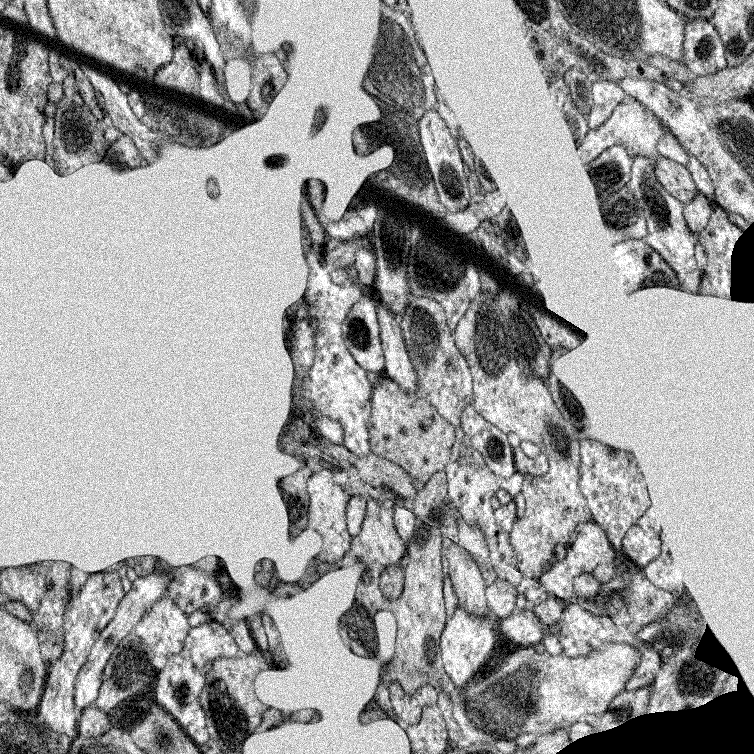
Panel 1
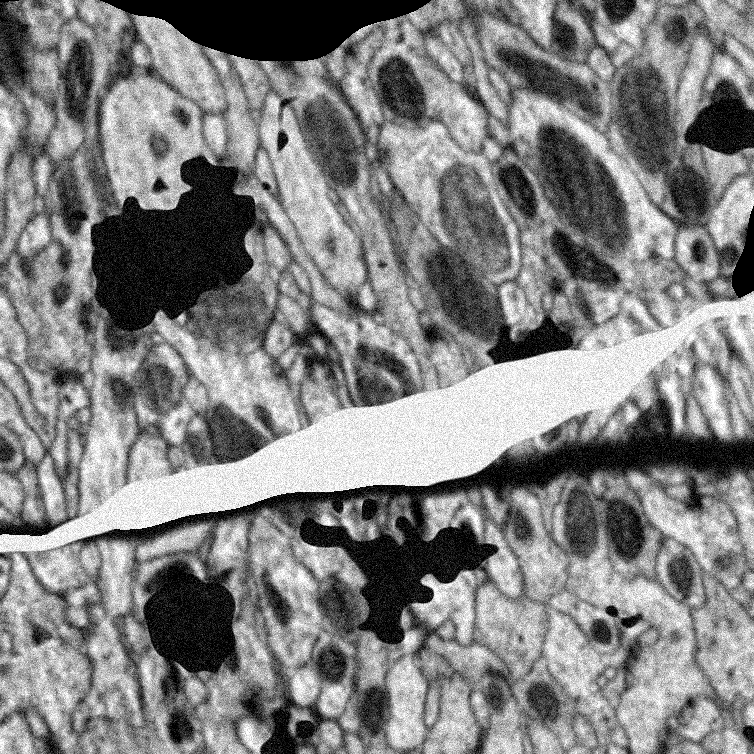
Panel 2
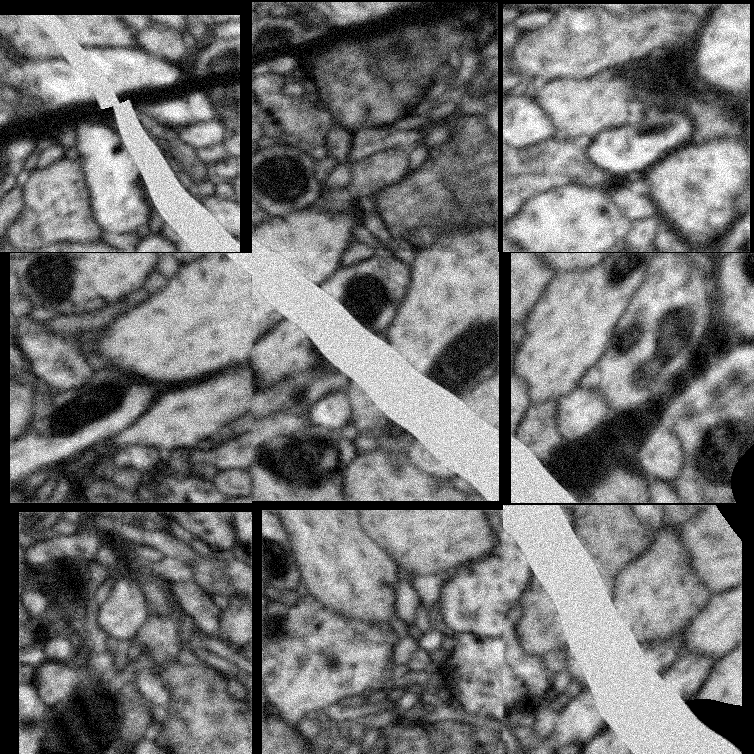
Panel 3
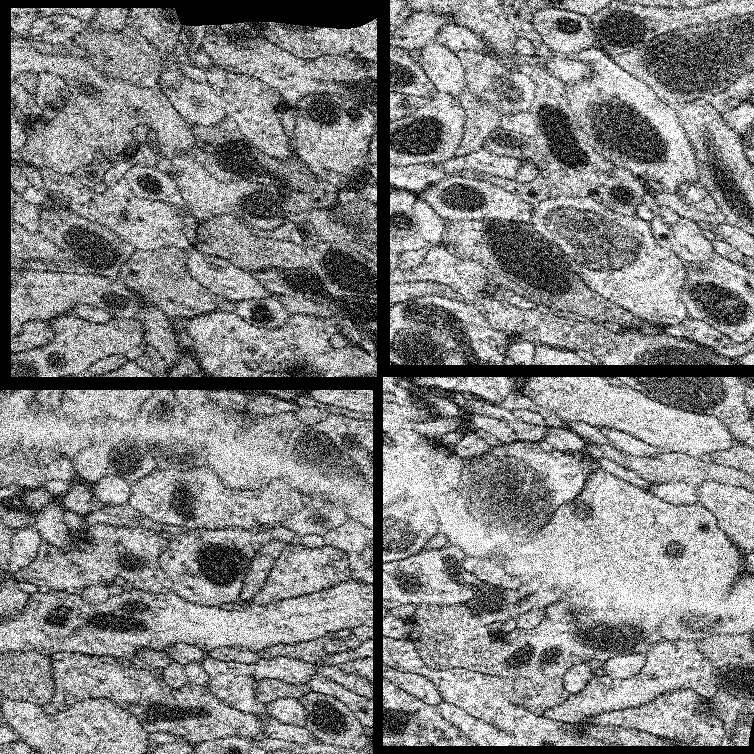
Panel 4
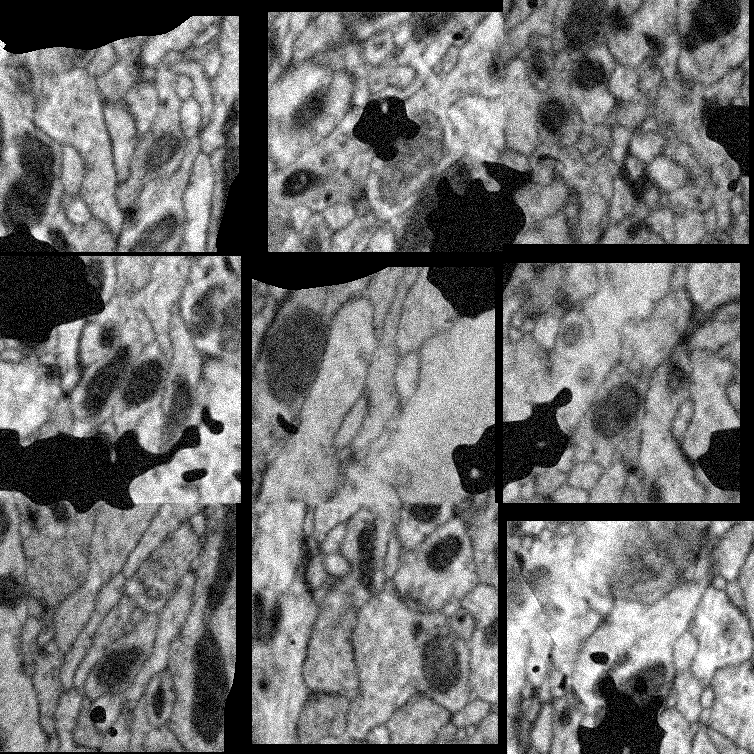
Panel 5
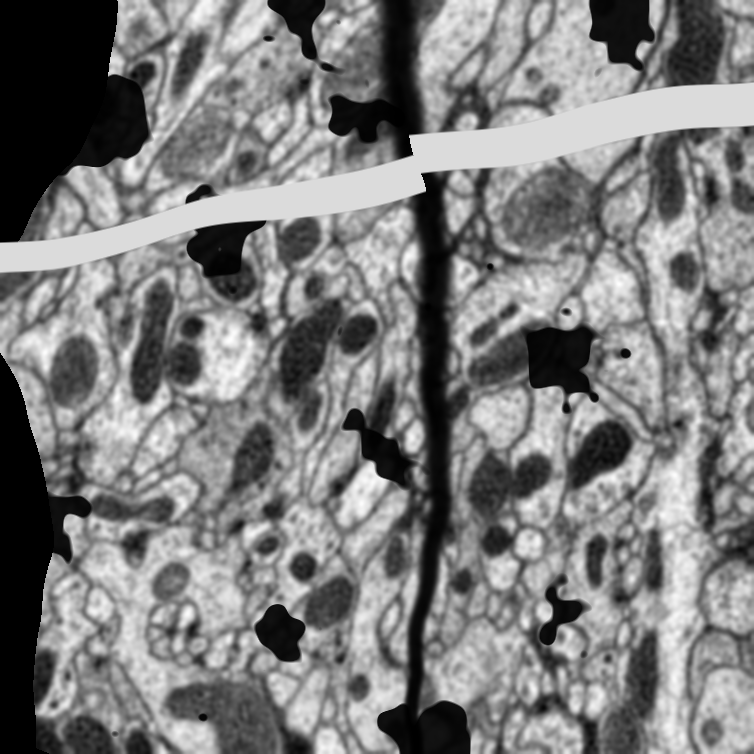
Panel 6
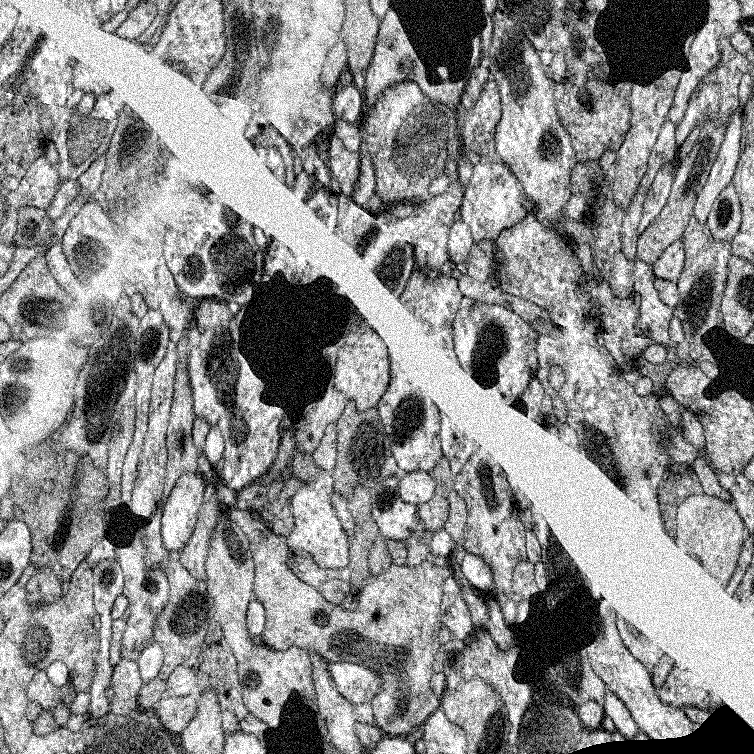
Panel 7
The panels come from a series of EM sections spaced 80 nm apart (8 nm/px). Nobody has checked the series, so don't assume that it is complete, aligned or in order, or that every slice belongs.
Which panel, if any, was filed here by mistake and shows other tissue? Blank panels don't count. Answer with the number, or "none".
3

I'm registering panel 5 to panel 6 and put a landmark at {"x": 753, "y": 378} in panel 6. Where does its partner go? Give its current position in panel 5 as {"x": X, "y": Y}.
{"x": 82, "y": 692}

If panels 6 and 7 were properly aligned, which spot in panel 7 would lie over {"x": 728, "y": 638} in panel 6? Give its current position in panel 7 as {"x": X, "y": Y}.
{"x": 684, "y": 470}

